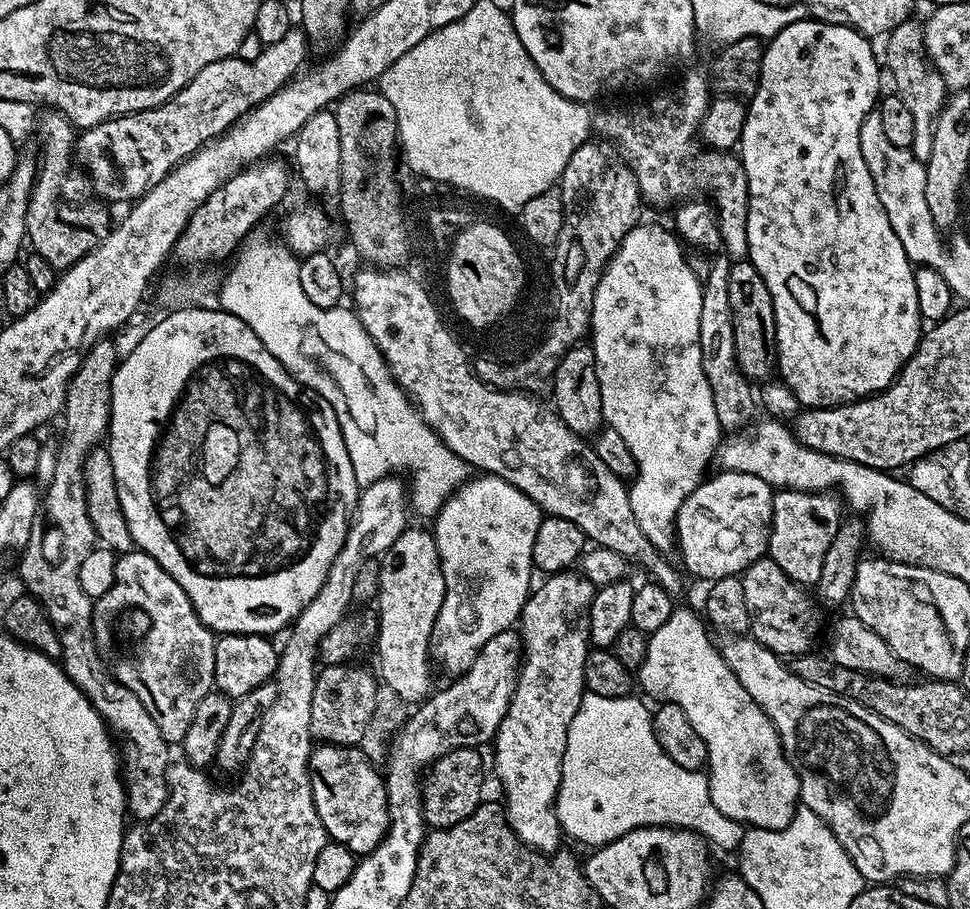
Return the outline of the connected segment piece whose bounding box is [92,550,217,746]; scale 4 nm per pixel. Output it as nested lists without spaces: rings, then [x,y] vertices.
[[[133,550],[117,555],[116,581],[106,594],[94,600],[92,606],[92,637],[96,639],[97,649],[112,652],[110,664],[116,679],[138,694],[138,702],[146,706],[165,742],[170,746],[183,745],[186,730],[190,730],[190,722],[194,719],[194,710],[198,710],[198,702],[202,702],[202,698],[214,688],[217,641],[212,629],[198,618],[190,598],[186,598],[186,590],[182,590],[182,586],[178,586],[178,582],[174,582],[174,578],[150,558],[150,554]]]

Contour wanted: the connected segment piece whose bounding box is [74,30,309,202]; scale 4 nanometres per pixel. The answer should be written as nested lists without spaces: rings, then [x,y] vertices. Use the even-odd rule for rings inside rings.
[[[293,30],[273,44],[265,44],[254,61],[243,61],[238,55],[228,56],[225,60],[210,62],[191,82],[178,94],[171,96],[167,102],[157,108],[147,108],[144,112],[132,112],[129,116],[113,116],[92,128],[83,129],[79,133],[74,149],[74,160],[86,173],[90,187],[99,199],[105,202],[112,200],[128,200],[135,202],[147,194],[166,178],[169,171],[179,166],[188,156],[192,156],[201,147],[223,135],[264,100],[270,99],[274,93],[287,84],[303,69],[304,55],[309,45],[303,31]],[[112,172],[120,179],[120,184],[112,184]]]

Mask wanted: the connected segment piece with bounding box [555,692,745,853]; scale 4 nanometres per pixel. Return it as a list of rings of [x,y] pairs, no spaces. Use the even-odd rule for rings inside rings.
[[[588,692],[580,700],[579,710],[568,731],[563,774],[556,793],[556,816],[561,831],[589,848],[597,848],[632,829],[677,826],[699,833],[715,849],[718,847],[732,853],[739,851],[745,827],[726,818],[714,806],[705,773],[686,770],[662,750],[654,738],[651,709],[636,699],[606,699]]]

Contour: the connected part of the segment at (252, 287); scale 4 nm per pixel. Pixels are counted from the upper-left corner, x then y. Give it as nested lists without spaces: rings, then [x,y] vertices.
[[[283,243],[280,244],[252,244],[248,249],[245,247],[243,251],[235,257],[235,260],[237,259],[236,265],[229,270],[228,277],[225,278],[224,284],[222,280],[218,288],[219,307],[225,312],[242,318],[242,322],[246,322],[246,326],[250,326],[250,330],[254,330],[254,334],[258,334],[258,338],[262,338],[262,346],[266,346],[266,350],[270,350],[270,354],[274,354],[274,358],[278,358],[278,362],[282,362],[282,366],[287,370],[290,376],[294,377],[299,384],[303,384],[305,388],[314,390],[319,399],[330,402],[330,406],[334,410],[334,414],[340,423],[340,429],[344,435],[344,441],[346,442],[346,450],[350,454],[350,466],[354,466],[354,478],[360,485],[367,486],[387,476],[409,472],[409,474],[412,475],[412,484],[410,480],[411,507],[415,509],[415,511],[417,508],[418,511],[429,512],[429,514],[439,512],[441,506],[447,502],[449,496],[453,495],[453,493],[459,489],[460,485],[469,479],[469,465],[465,464],[462,458],[458,458],[453,454],[452,451],[440,441],[439,434],[421,418],[419,412],[416,410],[415,404],[409,400],[407,392],[397,384],[396,377],[393,376],[392,372],[388,369],[388,364],[384,361],[383,354],[378,350],[378,346],[373,342],[368,331],[362,326],[362,322],[357,318],[355,311],[348,309],[347,312],[347,307],[344,306],[338,308],[314,306],[314,302],[310,302],[310,298],[306,298],[306,294],[302,290],[302,282],[298,282],[300,260],[290,249],[283,248],[283,246],[288,246],[285,246]]]

